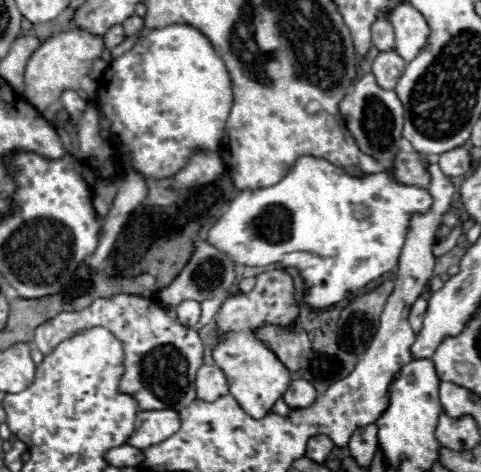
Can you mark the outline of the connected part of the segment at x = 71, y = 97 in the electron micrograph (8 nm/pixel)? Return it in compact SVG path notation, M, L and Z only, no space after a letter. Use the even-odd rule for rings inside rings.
M67 90L67 92L63 92L63 96L61 96L61 106L69 112L71 120L75 122L75 120L79 120L79 118L83 116L85 106L87 106L87 100L83 100L75 90Z

